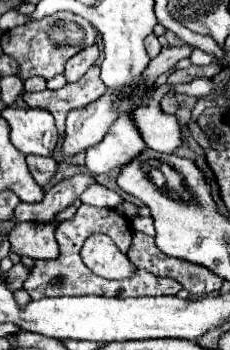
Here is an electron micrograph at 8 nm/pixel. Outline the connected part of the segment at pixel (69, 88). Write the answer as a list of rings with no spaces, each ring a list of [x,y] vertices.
[[[92,66],[76,84],[66,84],[60,90],[42,90],[42,92],[24,92],[24,102],[28,106],[38,106],[48,110],[54,116],[56,128],[64,134],[64,122],[70,110],[82,108],[104,94],[104,82],[100,80],[100,66]]]

